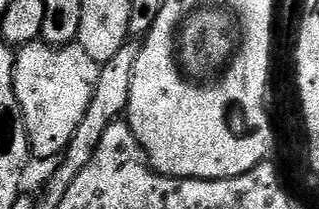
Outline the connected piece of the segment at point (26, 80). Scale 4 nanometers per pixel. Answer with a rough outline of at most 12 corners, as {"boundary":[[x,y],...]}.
{"boundary":[[78,44],[19,47],[30,150],[63,155],[101,63]]}

